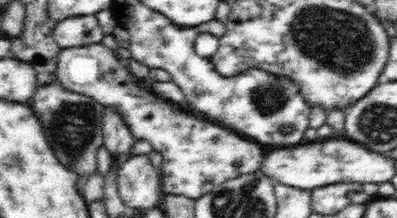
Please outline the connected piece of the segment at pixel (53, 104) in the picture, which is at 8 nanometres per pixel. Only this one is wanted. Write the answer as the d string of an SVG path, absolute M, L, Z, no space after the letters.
M58 80L44 87L39 86L32 104L33 112L45 125L46 136L58 161L76 175L94 174L98 168L96 156L103 147L101 104L93 98L66 90Z

